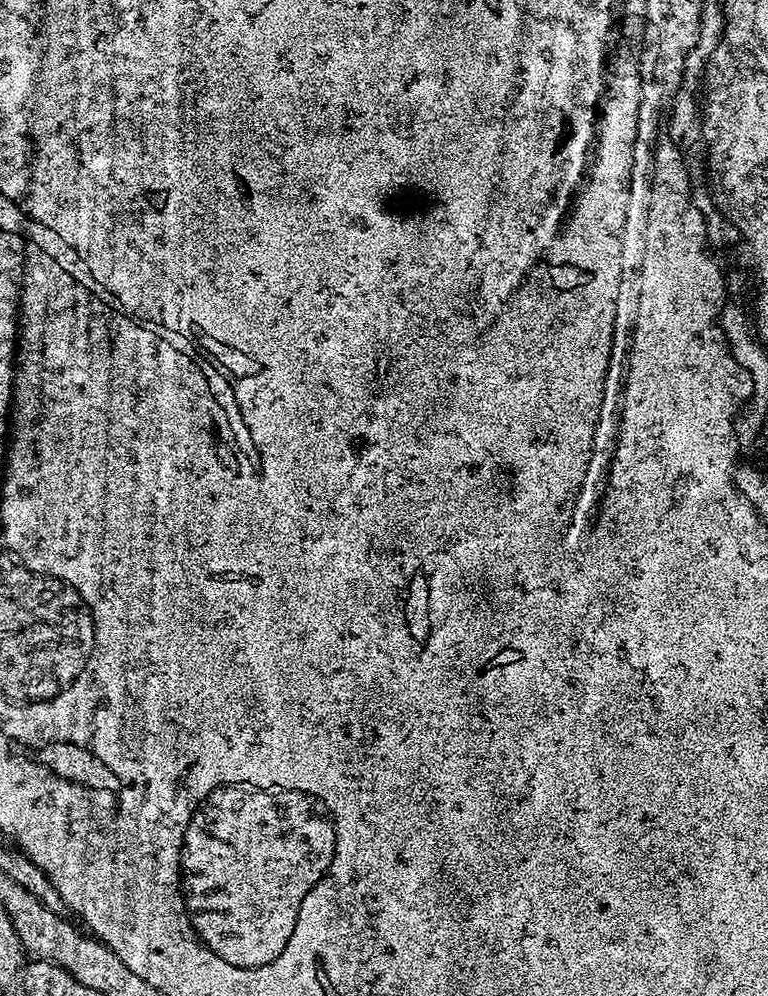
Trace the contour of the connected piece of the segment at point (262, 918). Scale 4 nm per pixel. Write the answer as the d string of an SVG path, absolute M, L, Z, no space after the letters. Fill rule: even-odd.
M220 780L220 784L212 784L212 788L208 788L196 804L192 804L188 824L184 824L184 832L180 832L180 848L176 848L176 896L180 896L180 912L184 912L184 920L188 920L188 932L196 936L196 944L200 944L204 952L212 952L220 964L228 964L228 968L236 968L236 972L264 972L264 968L280 964L280 960L284 960L284 952L288 952L288 944L296 940L304 900L308 900L308 896L312 896L312 892L316 892L316 888L332 876L336 852L340 852L340 820L336 820L332 804L328 804L320 792L288 788L288 784L252 784L252 780Z

